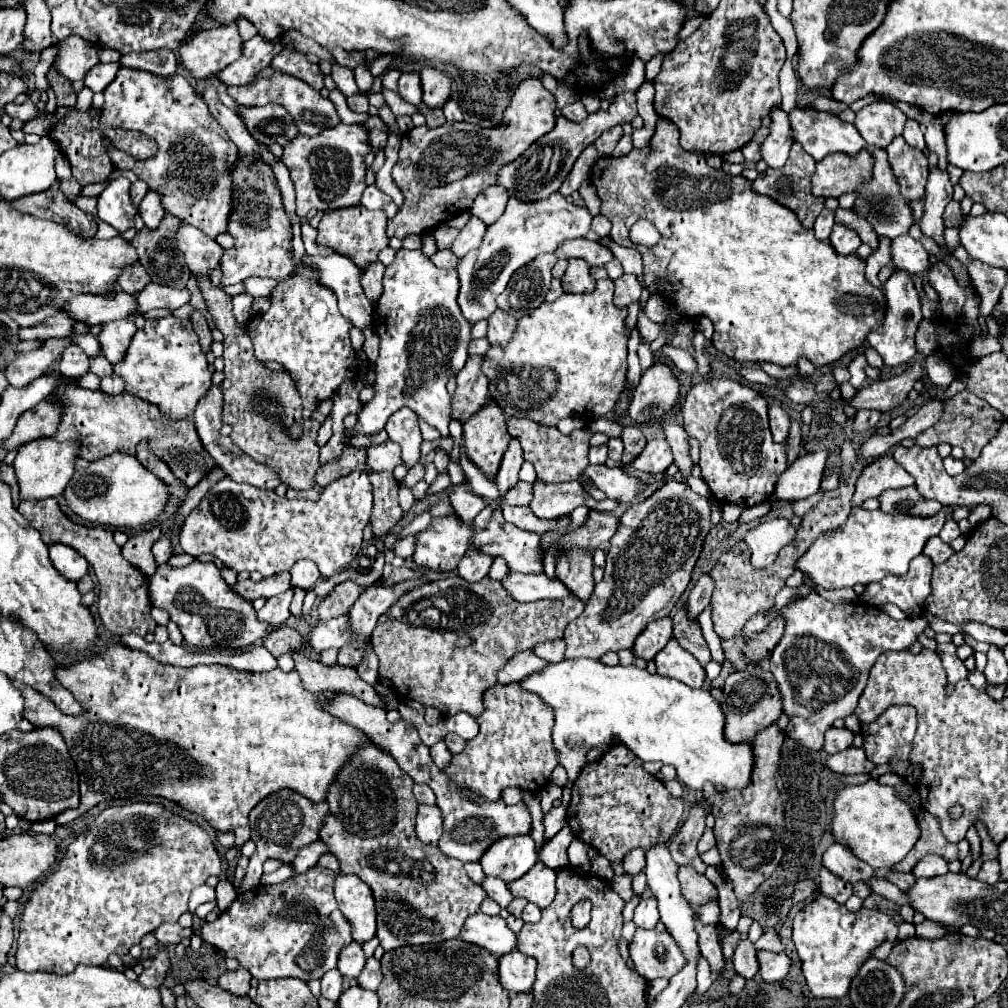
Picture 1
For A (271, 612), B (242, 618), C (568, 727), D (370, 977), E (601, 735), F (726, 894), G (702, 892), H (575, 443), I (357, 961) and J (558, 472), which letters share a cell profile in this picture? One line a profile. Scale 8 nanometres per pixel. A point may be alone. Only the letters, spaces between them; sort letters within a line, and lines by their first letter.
A
B
C E
D
F
G
H J
I

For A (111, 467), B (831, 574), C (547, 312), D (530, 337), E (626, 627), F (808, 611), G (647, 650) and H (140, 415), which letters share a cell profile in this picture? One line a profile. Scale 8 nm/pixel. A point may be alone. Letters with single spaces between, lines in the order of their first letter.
A
B
C D
E
F
G
H

